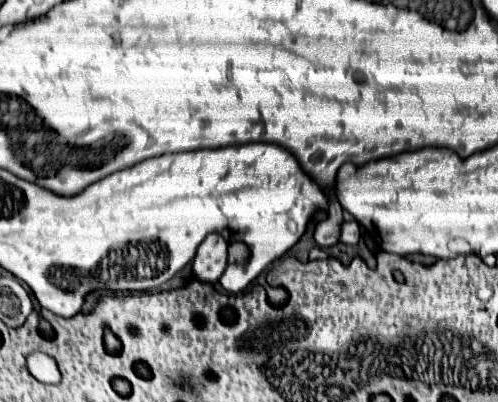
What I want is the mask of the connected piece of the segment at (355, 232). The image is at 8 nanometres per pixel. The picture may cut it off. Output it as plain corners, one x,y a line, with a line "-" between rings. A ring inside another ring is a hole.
349,220
349,222
343,222
341,224
341,234
339,234
339,242
343,244
357,244
361,238
361,228
355,220

